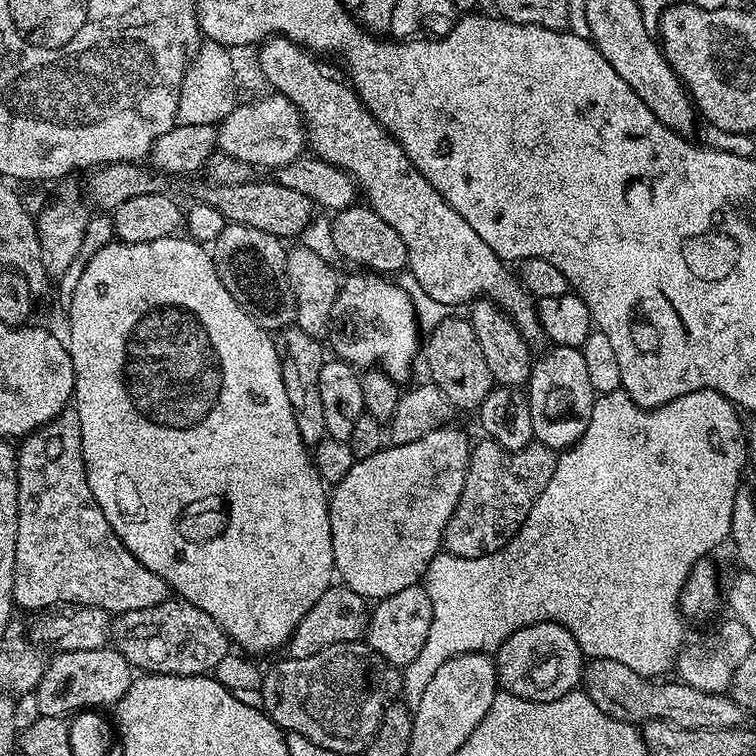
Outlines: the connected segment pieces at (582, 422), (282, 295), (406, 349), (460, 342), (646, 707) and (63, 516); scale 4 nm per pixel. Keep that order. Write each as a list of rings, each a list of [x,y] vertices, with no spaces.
[[[570,346],[549,347],[544,357],[537,359],[526,385],[530,406],[530,422],[534,426],[534,440],[553,450],[567,450],[586,434],[590,422],[592,403],[597,393],[590,386],[583,351]]]
[[[225,223],[222,234],[218,234],[215,244],[211,245],[212,261],[218,270],[218,278],[226,290],[258,322],[258,326],[269,334],[275,334],[281,328],[291,328],[296,322],[296,303],[294,294],[290,290],[290,282],[286,278],[286,262],[288,252],[284,248],[285,241],[274,234],[266,234],[266,230],[254,230],[254,226],[242,226],[241,224]]]
[[[367,270],[344,276],[334,302],[327,343],[339,359],[360,370],[377,367],[390,379],[404,382],[412,372],[416,351],[422,348],[422,329],[406,290],[395,279]]]
[[[460,314],[448,316],[427,333],[426,352],[427,348],[431,383],[448,399],[453,409],[480,409],[482,402],[486,402],[486,398],[492,393],[494,381],[490,374],[490,366],[486,366],[482,346],[478,346],[471,319],[464,317],[463,320]]]
[[[598,656],[585,663],[582,688],[596,703],[598,710],[602,710],[602,714],[627,724],[643,726],[647,720],[661,720],[686,726],[686,730],[706,730],[739,728],[745,723],[746,713],[732,701],[731,695],[694,690],[694,686],[681,684],[675,679],[665,684],[659,684],[656,680],[659,679],[630,670],[630,666],[622,666],[622,662]]]
[[[69,406],[50,422],[19,441],[18,462],[18,542],[14,562],[13,601],[24,608],[43,610],[62,604],[85,604],[110,614],[146,610],[170,598],[168,583],[146,570],[114,534],[102,506],[90,490],[82,454],[82,426],[75,407]]]

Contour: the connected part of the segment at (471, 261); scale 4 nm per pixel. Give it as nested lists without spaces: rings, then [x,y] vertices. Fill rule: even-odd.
[[[285,36],[268,37],[259,45],[257,52],[260,52],[256,56],[260,63],[260,72],[264,75],[265,82],[272,87],[269,89],[294,102],[294,106],[300,111],[306,129],[306,144],[311,155],[348,173],[356,181],[356,187],[362,193],[363,199],[364,196],[368,199],[365,200],[367,207],[372,208],[378,218],[390,222],[394,230],[398,230],[402,242],[406,242],[407,271],[412,273],[419,285],[435,301],[455,306],[464,303],[467,305],[481,298],[492,300],[511,318],[514,326],[518,326],[525,340],[535,342],[536,339],[541,339],[542,329],[534,297],[513,273],[512,276],[508,273],[509,265],[498,254],[494,254],[494,250],[490,250],[490,246],[486,246],[482,238],[478,238],[478,233],[470,227],[470,222],[466,222],[466,218],[462,218],[462,214],[458,214],[458,210],[454,210],[454,206],[450,206],[442,198],[442,194],[438,194],[438,190],[434,190],[434,186],[430,186],[430,182],[422,178],[422,174],[410,162],[404,147],[377,122],[372,111],[360,101],[359,92],[343,79],[335,80],[330,73],[323,72],[316,61],[319,59],[313,53]]]

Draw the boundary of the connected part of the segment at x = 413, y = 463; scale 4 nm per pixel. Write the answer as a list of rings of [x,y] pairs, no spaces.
[[[452,427],[430,430],[418,442],[385,446],[378,454],[356,461],[350,474],[331,489],[328,513],[335,575],[344,579],[343,587],[369,602],[384,600],[390,594],[398,594],[398,590],[406,590],[406,586],[420,584],[430,562],[442,550],[446,522],[450,522],[450,514],[454,514],[458,498],[462,498],[470,459],[467,434]]]

